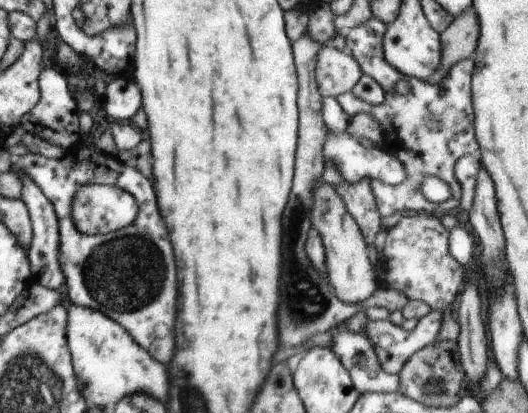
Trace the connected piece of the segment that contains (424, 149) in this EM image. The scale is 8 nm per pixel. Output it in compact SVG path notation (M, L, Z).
M367 19L365 23L347 29L345 35L345 51L349 51L357 65L361 67L361 73L375 79L377 85L381 85L381 91L385 99L379 105L367 105L365 101L359 101L355 95L345 93L337 97L339 107L353 119L355 115L371 115L379 127L383 129L383 139L377 143L377 149L389 153L391 157L397 157L401 165L405 165L409 179L399 183L397 187L383 185L381 181L371 181L377 211L381 217L391 215L395 211L409 211L409 209L429 209L437 207L427 201L423 201L417 181L421 181L425 175L433 175L443 179L451 187L451 199L447 199L445 213L459 207L459 181L455 179L455 163L477 151L477 143L473 137L473 111L471 111L471 93L469 93L469 77L471 77L471 59L463 59L455 63L441 83L431 85L421 79L413 79L407 75L401 75L397 69L387 65L383 59L383 47L381 39L385 33L385 23L379 19Z

